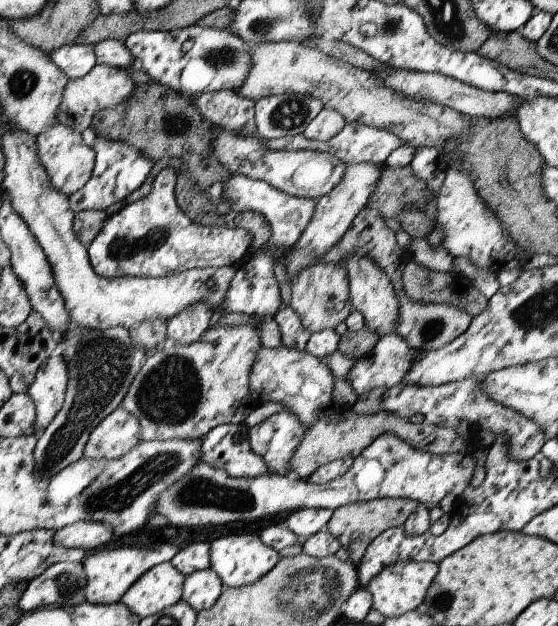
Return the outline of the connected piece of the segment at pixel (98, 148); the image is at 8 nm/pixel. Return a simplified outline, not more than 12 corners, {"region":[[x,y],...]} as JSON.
{"region":[[81,133],[94,150],[90,180],[69,196],[74,214],[106,211],[153,168],[136,148]]}

